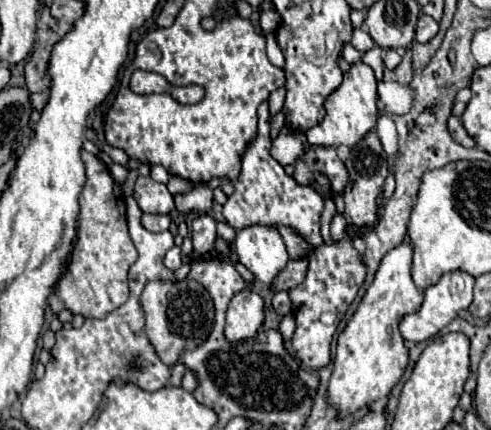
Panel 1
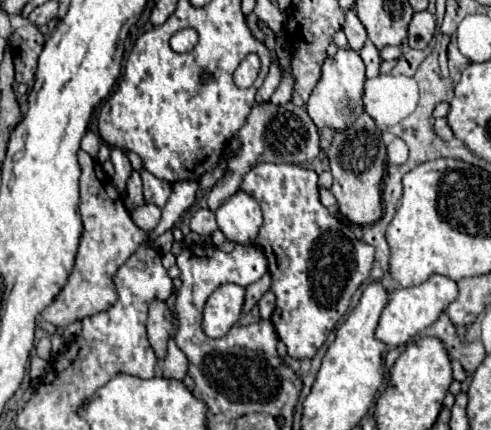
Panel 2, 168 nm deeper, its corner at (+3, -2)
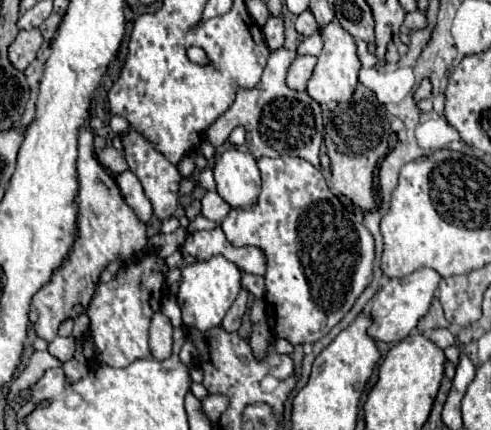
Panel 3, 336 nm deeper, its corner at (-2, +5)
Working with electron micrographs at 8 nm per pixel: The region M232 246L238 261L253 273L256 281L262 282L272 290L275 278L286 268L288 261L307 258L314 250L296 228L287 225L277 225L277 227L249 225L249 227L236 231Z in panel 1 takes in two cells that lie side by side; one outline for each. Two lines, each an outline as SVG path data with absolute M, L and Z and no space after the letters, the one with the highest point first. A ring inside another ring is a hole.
M249 225L236 231L232 246L238 261L253 273L256 281L273 290L275 278L290 261L287 246L277 228Z
M277 225L276 228L285 241L290 260L302 260L313 252L313 246L299 234L296 228L287 225Z

